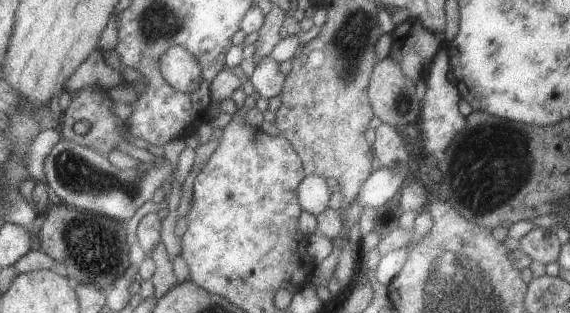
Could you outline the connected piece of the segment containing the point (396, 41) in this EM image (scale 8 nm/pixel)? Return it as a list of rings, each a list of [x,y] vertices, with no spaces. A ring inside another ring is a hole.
[[[408,16],[393,31],[389,56],[400,65],[403,73],[412,79],[414,84],[425,81],[428,67],[435,59],[445,37],[426,28],[420,20]]]

